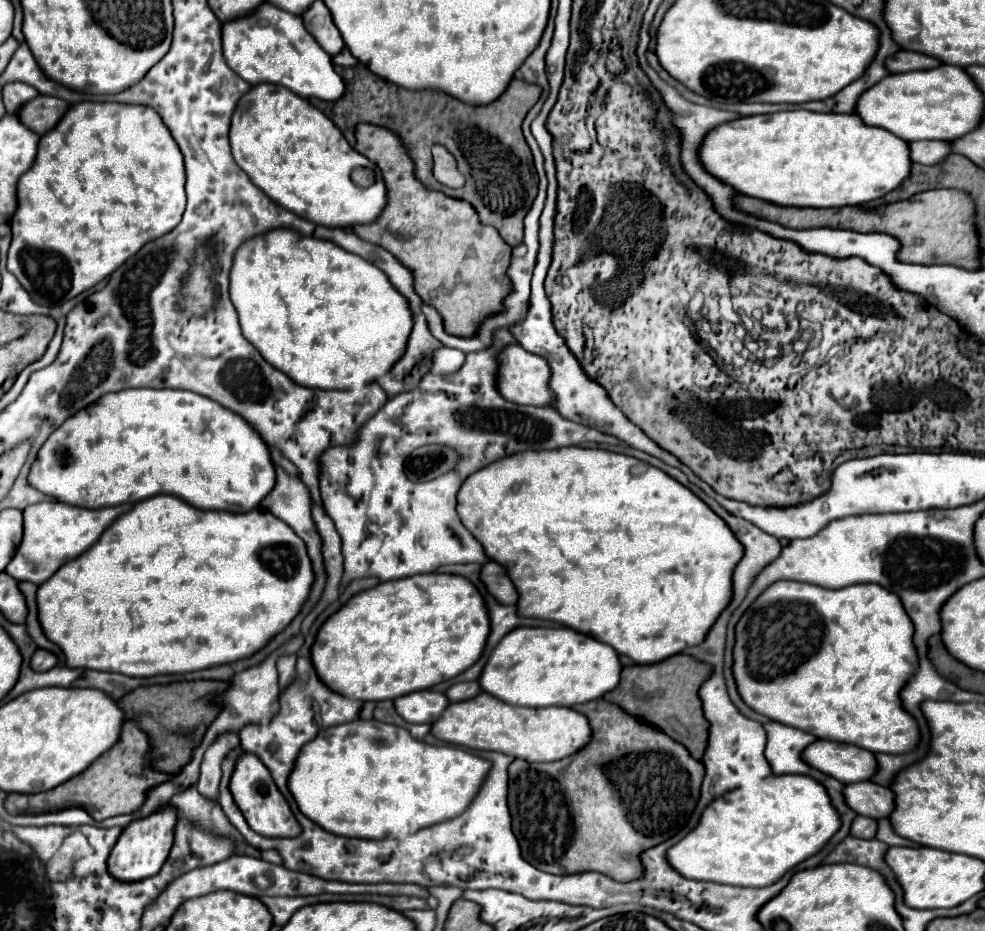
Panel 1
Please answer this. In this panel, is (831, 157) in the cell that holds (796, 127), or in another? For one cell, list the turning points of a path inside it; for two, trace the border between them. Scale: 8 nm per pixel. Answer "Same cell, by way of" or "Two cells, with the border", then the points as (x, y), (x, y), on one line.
Same cell, by way of (792, 142), (824, 164)

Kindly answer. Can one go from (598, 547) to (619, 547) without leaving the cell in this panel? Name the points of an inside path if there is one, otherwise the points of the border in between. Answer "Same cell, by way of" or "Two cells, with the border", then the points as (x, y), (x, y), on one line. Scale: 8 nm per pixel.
Same cell, by way of (608, 548)

